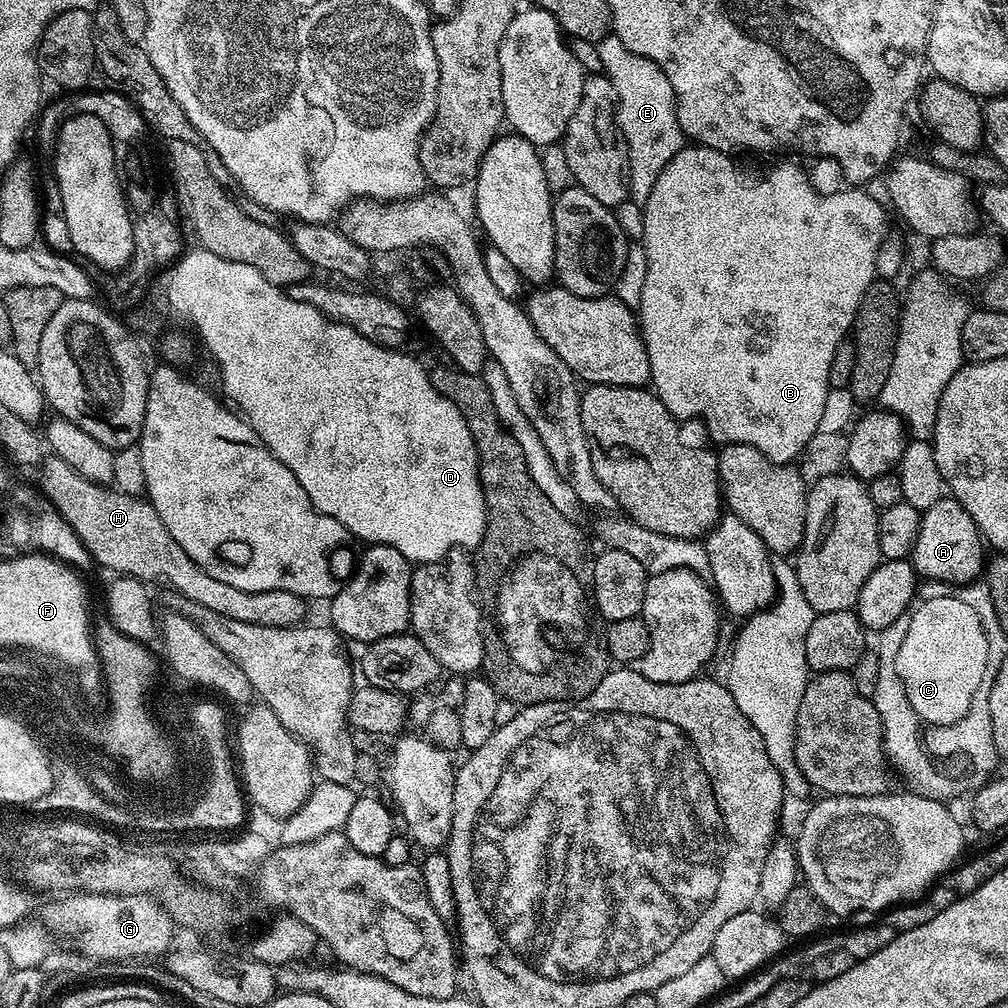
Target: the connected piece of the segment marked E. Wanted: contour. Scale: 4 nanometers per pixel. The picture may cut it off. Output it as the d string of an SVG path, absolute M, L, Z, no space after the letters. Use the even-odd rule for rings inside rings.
M610 34L596 45L598 58L602 58L602 69L618 94L618 102L624 100L624 122L620 131L628 128L627 136L636 140L636 148L640 152L672 152L680 153L685 147L686 137L676 117L676 108L668 108L668 85L666 74L654 61L642 54L634 54L626 46L626 42ZM668 136L672 136L672 144L668 144Z

